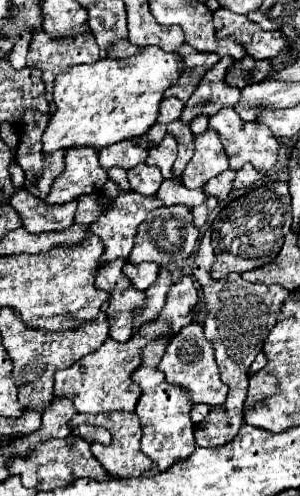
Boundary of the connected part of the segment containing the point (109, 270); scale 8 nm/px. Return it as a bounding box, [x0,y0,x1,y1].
[95,259,131,293]

